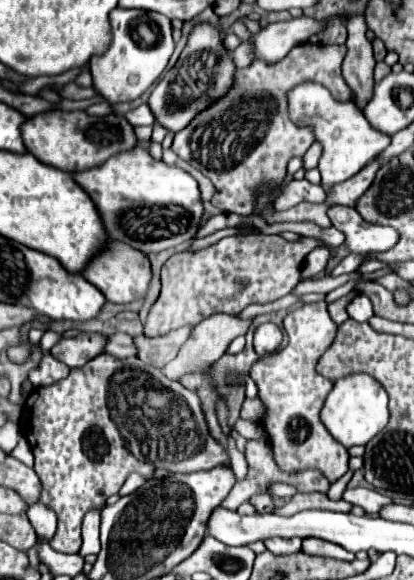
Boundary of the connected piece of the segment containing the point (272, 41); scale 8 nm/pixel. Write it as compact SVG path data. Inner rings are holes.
M308 16L292 18L290 22L278 22L262 28L260 34L252 36L256 58L272 64L290 52L292 46L306 44L310 36L322 32L328 26L326 20L314 20Z

